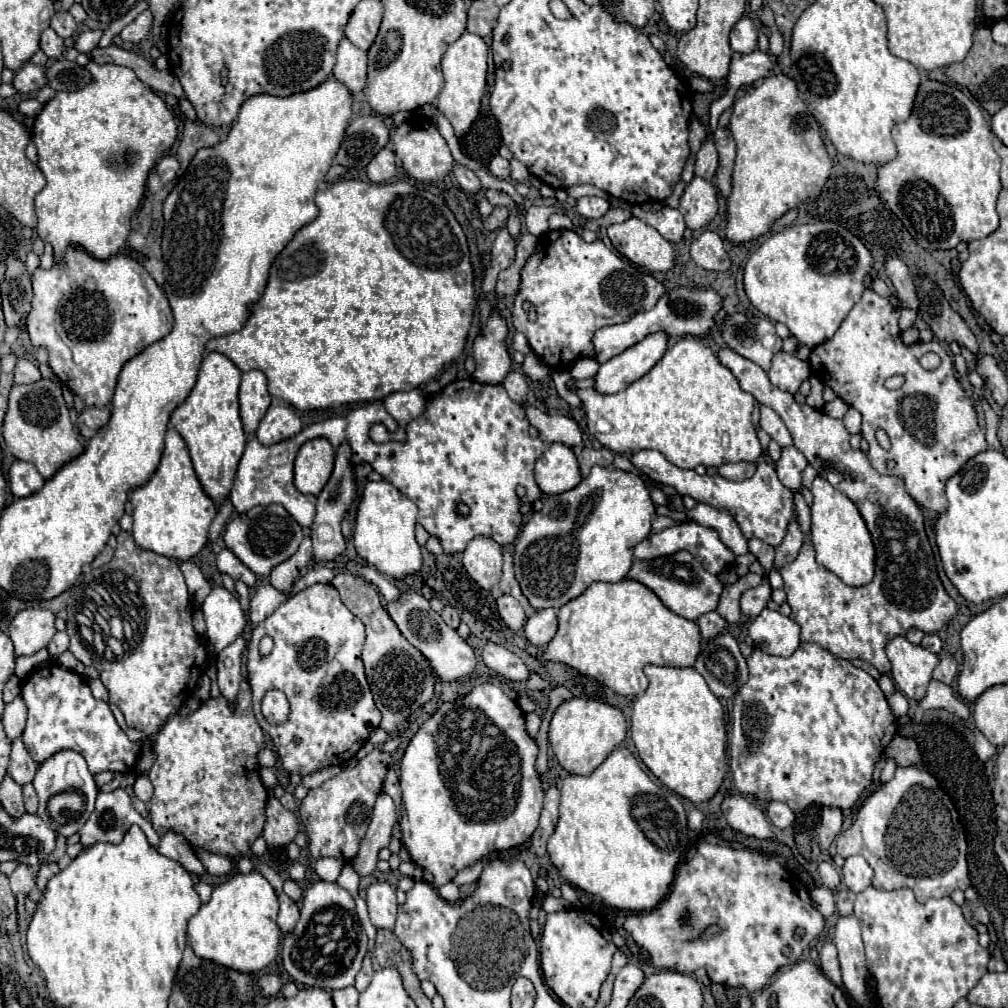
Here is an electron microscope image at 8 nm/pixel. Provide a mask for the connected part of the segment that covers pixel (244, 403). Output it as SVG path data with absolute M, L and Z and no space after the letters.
M249 370L243 374L239 388L239 404L243 430L247 436L253 436L271 404L271 396L267 392L267 378L263 372Z

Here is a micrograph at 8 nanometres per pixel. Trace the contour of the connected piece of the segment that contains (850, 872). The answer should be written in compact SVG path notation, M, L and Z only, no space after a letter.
M849 856L841 868L841 874L843 874L843 884L851 892L863 892L873 878L871 866L863 856Z

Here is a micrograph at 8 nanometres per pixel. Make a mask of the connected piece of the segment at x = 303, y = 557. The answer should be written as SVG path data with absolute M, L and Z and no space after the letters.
M307 536L307 538L301 542L299 550L297 550L289 560L285 560L283 564L279 564L279 566L273 568L273 572L271 572L271 576L269 576L271 586L275 586L277 590L287 592L287 590L293 586L295 578L299 576L301 568L307 566L307 562L309 562L311 556L313 556L313 546L311 546L311 538Z

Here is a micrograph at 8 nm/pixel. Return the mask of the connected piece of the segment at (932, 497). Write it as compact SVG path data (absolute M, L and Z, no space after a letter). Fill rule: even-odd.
M865 290L855 308L857 310L851 310L841 322L835 336L817 346L815 352L823 360L835 354L839 364L861 368L861 372L855 368L839 370L837 378L819 380L829 384L837 396L861 412L863 436L869 442L867 456L871 466L879 474L905 478L905 488L915 502L925 510L941 514L947 510L945 482L955 476L955 472L959 472L969 458L987 448L985 432L977 424L977 412L953 374L951 356L939 342L931 340L927 344L915 342L913 346L905 346L897 324L899 312L889 304L889 300L881 298L873 290ZM925 352L937 352L941 356L941 366L937 370L927 372L921 368L919 358ZM889 376L905 376L905 384L897 390L887 390L883 382ZM877 428L885 428L889 434L889 450L879 446L875 438ZM887 460L895 460L897 466L889 470L885 466Z

